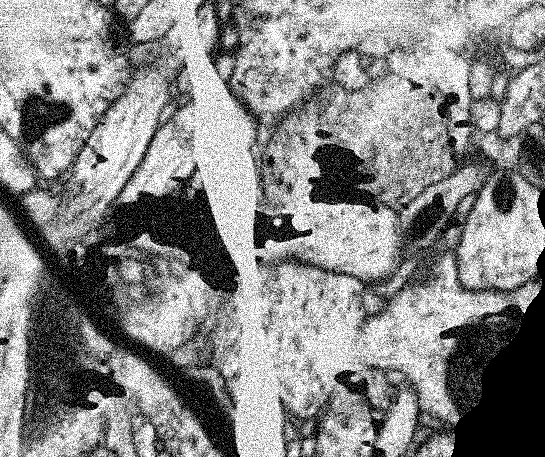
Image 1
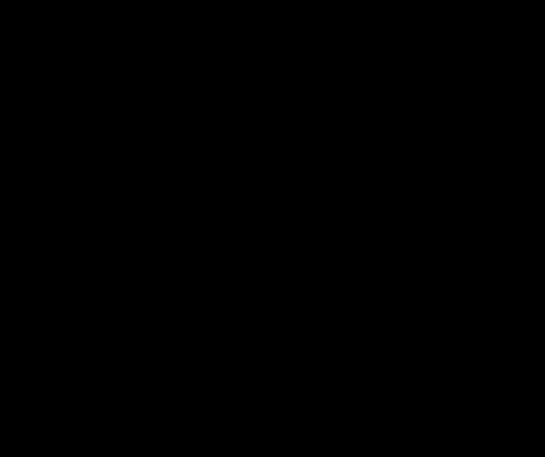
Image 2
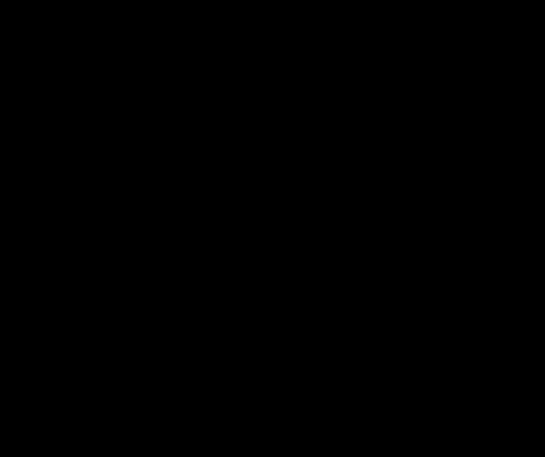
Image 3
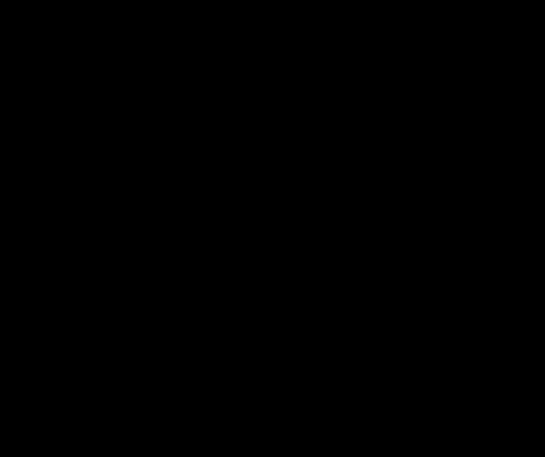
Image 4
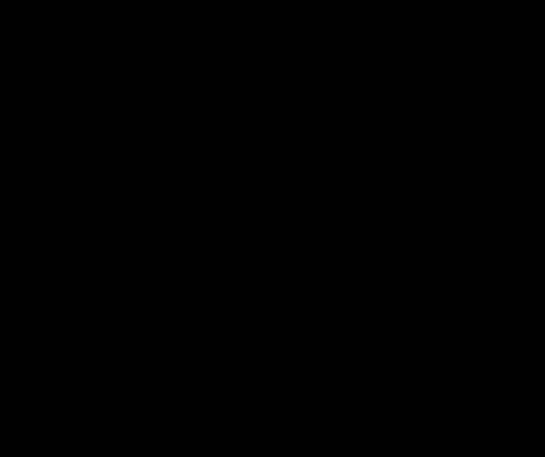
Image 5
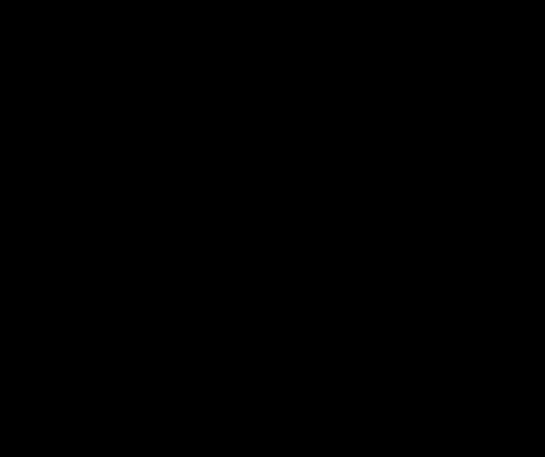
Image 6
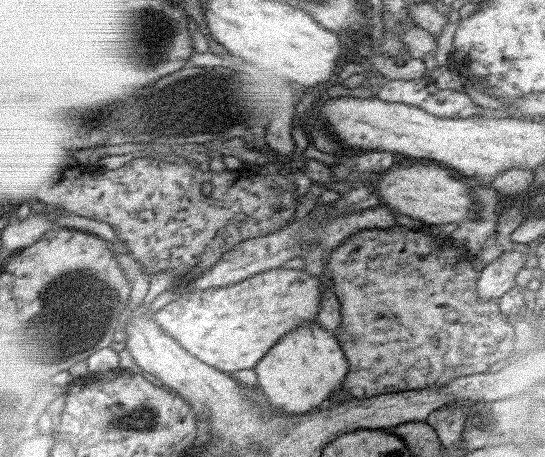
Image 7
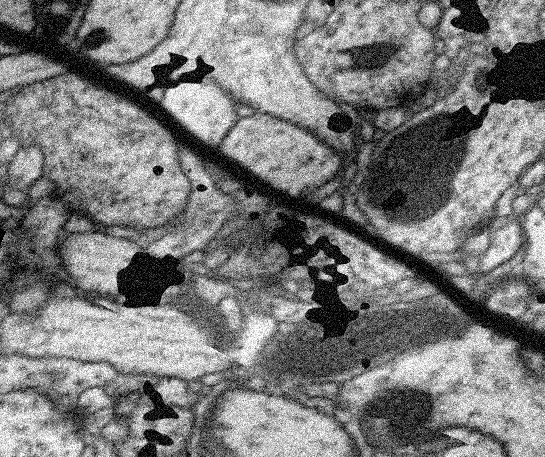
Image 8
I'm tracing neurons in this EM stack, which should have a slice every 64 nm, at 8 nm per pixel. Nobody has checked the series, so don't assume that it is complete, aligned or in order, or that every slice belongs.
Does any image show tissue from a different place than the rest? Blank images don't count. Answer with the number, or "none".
none

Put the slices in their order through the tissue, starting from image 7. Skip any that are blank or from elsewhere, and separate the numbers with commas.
7, 8, 1

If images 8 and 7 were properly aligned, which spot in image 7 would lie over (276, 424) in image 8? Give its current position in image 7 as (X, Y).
(267, 44)

